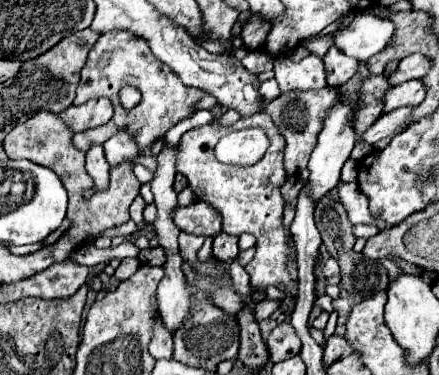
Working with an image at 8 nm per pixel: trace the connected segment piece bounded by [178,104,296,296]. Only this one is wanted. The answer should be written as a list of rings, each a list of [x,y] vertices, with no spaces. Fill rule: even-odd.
[[[216,104],[212,108],[212,116],[214,120],[206,126],[200,126],[196,130],[190,130],[182,136],[182,150],[178,154],[178,172],[184,174],[188,178],[190,188],[194,190],[194,194],[198,196],[198,200],[208,202],[210,206],[214,206],[216,210],[222,212],[222,230],[228,234],[242,234],[242,232],[250,232],[256,236],[256,256],[254,260],[246,266],[246,272],[250,274],[250,284],[252,286],[260,286],[258,290],[266,290],[266,286],[278,286],[280,282],[286,284],[286,294],[294,296],[296,294],[296,284],[292,282],[288,270],[286,270],[286,234],[284,234],[284,226],[282,226],[282,212],[284,212],[284,200],[280,196],[280,186],[286,182],[286,170],[282,164],[282,156],[284,156],[284,146],[286,140],[282,140],[278,126],[274,124],[274,120],[270,116],[266,116],[266,112],[258,112],[252,118],[240,118],[236,124],[232,126],[220,126],[220,104]],[[250,126],[260,126],[268,132],[270,138],[270,148],[266,152],[266,158],[262,158],[258,164],[254,166],[224,166],[216,160],[214,156],[214,146],[216,142],[232,132],[232,130],[240,130],[240,128],[250,128]]]

